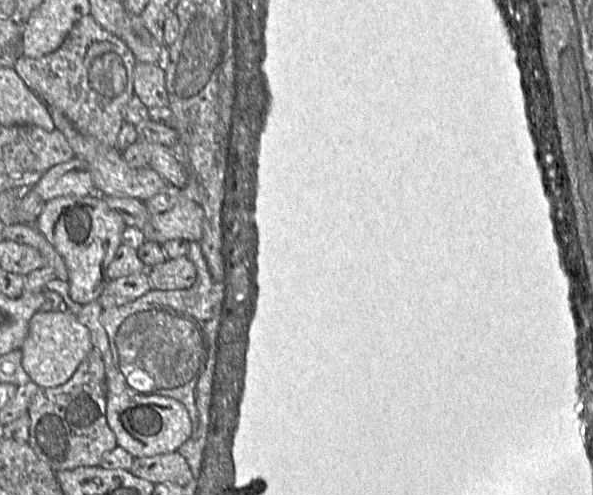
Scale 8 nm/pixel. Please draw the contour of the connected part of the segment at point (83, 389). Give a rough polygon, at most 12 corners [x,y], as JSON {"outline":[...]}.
{"outline":[[91,350],[38,388],[27,443],[55,473],[117,447],[105,366]]}

